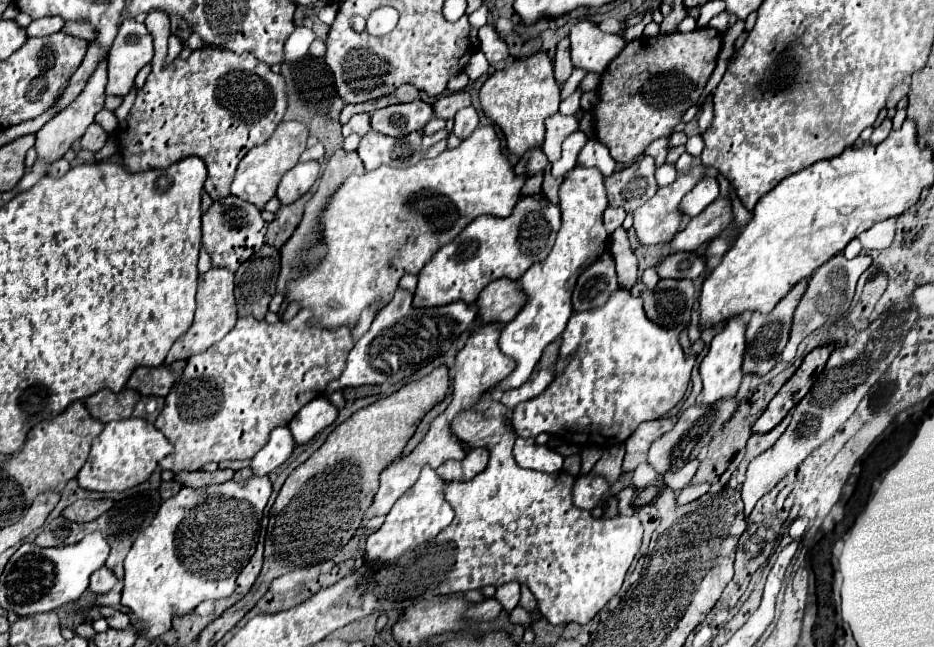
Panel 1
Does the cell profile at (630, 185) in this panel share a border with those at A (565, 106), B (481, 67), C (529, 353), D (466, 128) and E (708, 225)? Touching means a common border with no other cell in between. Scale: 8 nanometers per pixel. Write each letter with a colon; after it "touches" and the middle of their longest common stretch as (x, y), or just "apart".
A: apart
B: apart
C: touches (605, 191)
D: apart
E: apart

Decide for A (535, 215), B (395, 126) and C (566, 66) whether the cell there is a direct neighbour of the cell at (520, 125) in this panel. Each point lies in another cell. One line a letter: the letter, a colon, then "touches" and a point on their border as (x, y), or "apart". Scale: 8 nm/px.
A: apart
B: apart
C: touches (553, 73)

